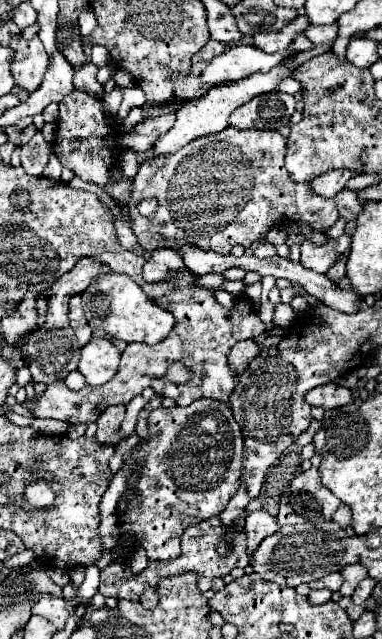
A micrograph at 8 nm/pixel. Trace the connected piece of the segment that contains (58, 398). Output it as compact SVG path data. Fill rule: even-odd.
M181 271L181 275L169 281L179 283L181 289L157 301L161 303L161 307L169 309L177 319L177 327L169 333L165 341L157 345L137 345L137 343L127 345L127 349L121 355L121 365L117 375L105 385L99 385L99 387L85 385L79 391L71 391L63 381L49 383L43 395L31 399L31 403L27 405L29 413L39 419L69 421L71 425L91 423L101 415L101 411L105 411L105 407L127 405L135 395L141 395L143 389L147 387L155 389L155 393L161 397L175 399L175 403L181 407L187 407L193 401L203 397L229 401L229 395L235 391L239 383L239 375L231 373L231 367L227 361L229 349L241 339L253 339L261 335L265 331L265 325L259 319L253 305L245 299L237 299L237 305L231 311L223 309L217 303L213 291L193 285L195 275L191 271ZM175 361L181 361L193 373L193 377L183 385L169 384L165 379L169 365Z

